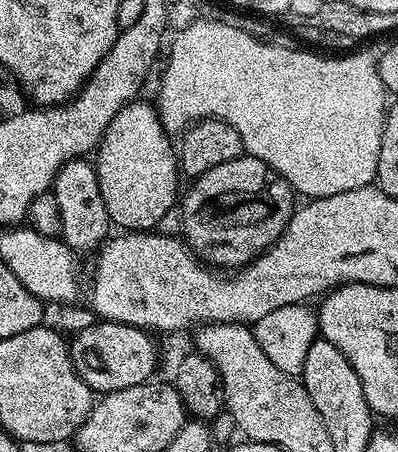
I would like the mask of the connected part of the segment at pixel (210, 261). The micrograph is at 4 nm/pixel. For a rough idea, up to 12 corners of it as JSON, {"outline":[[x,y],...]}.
{"outline":[[246,153],[181,199],[202,262],[238,269],[269,250],[293,188]]}

